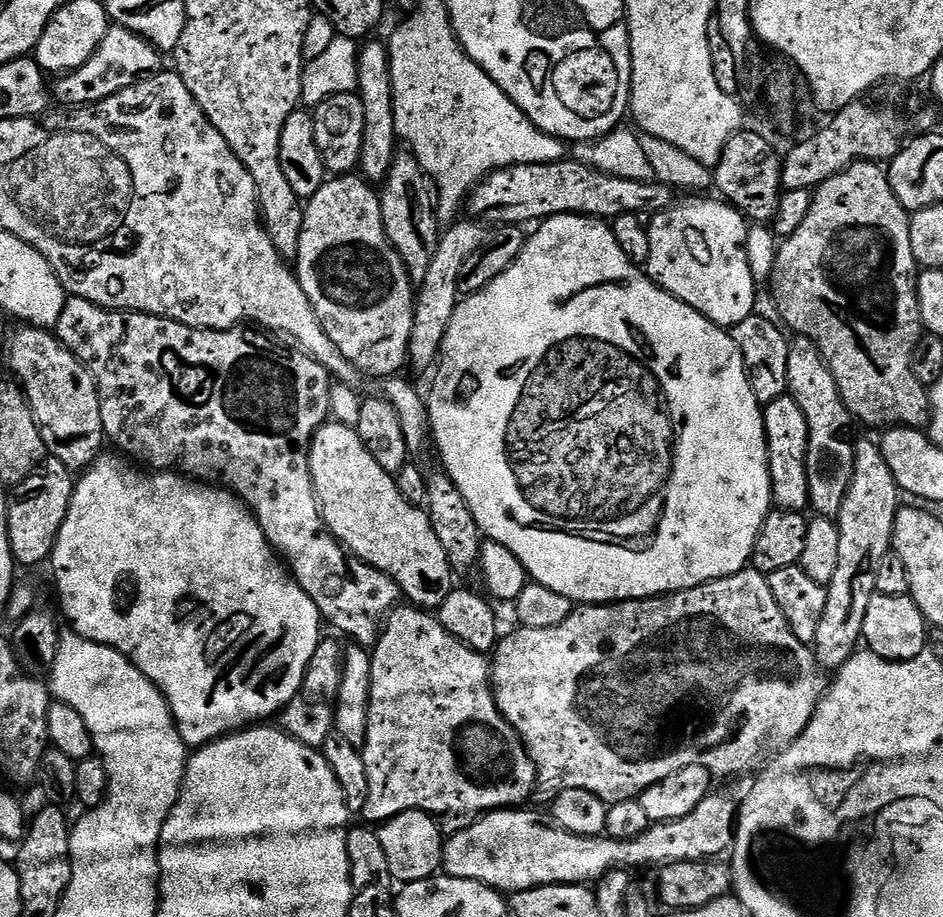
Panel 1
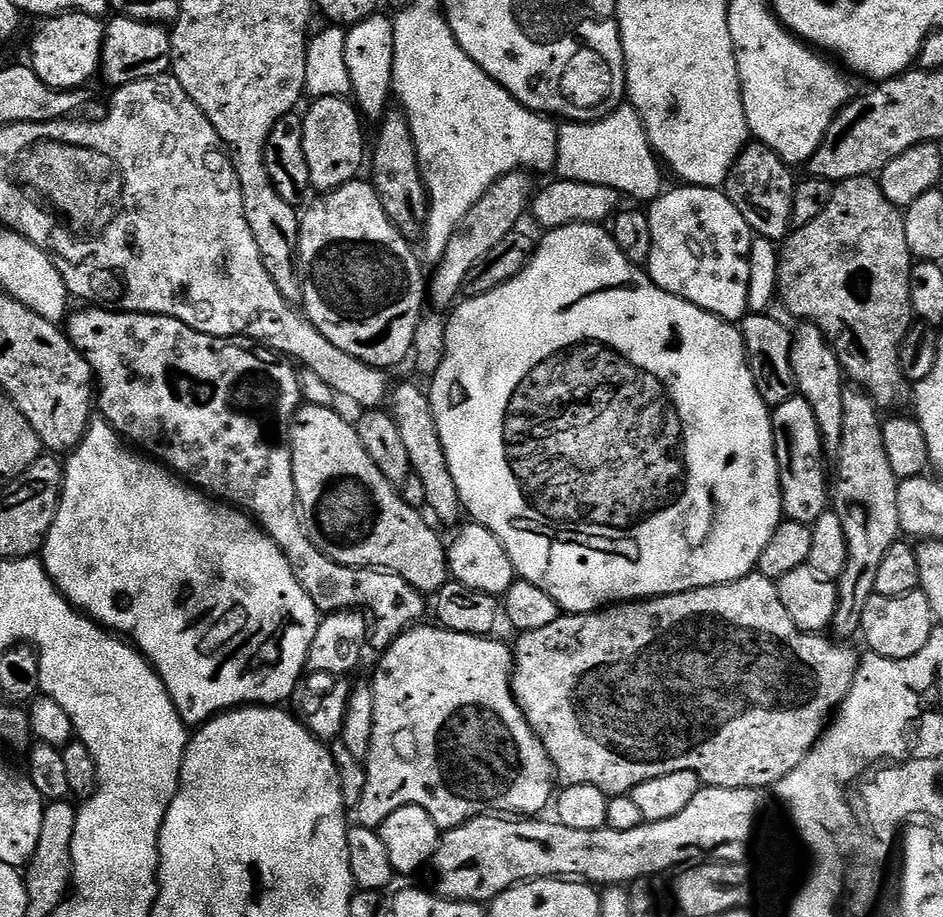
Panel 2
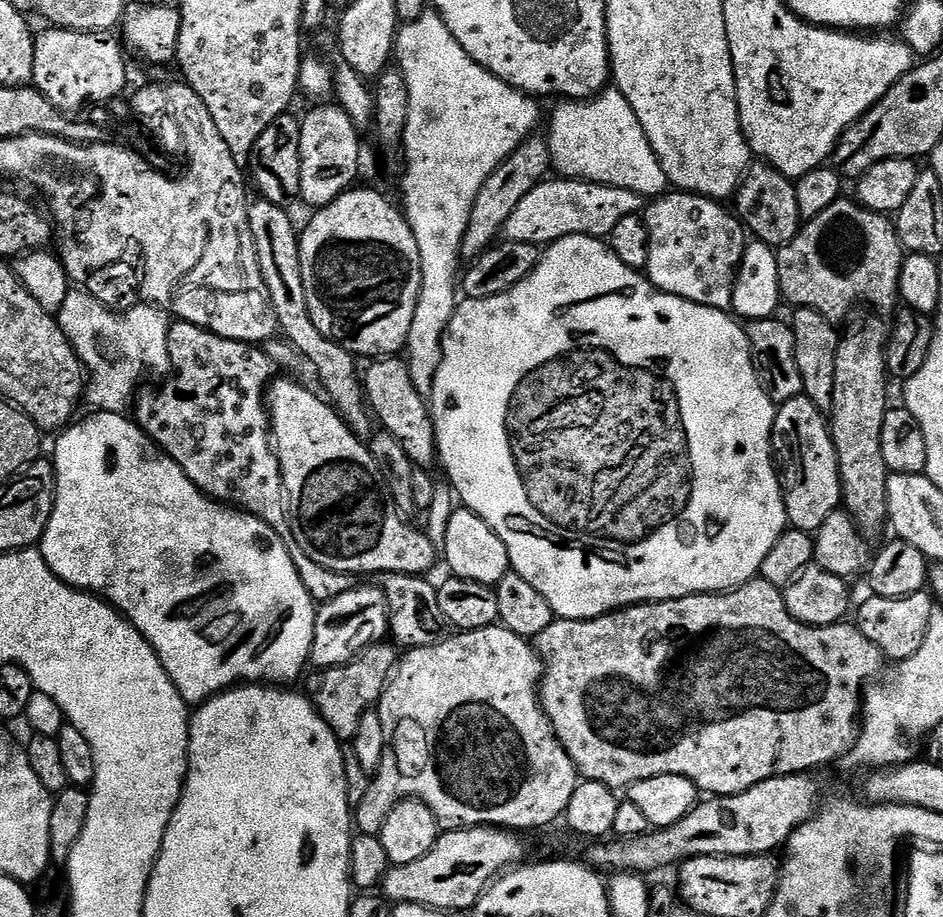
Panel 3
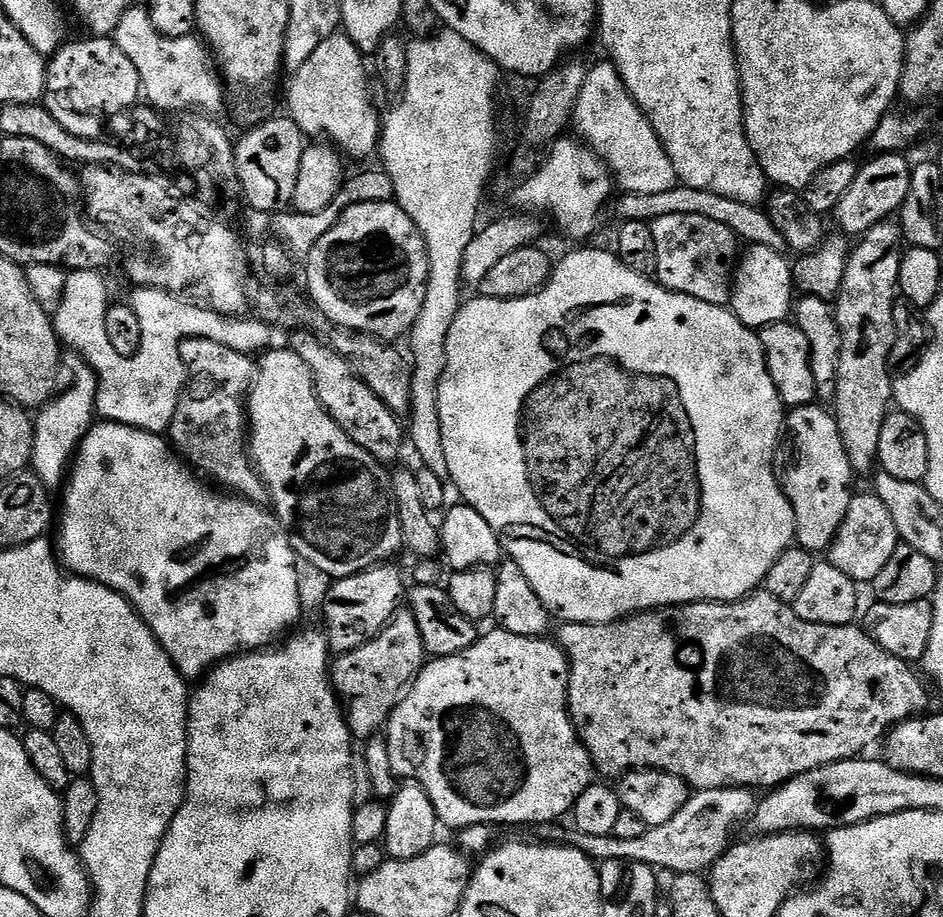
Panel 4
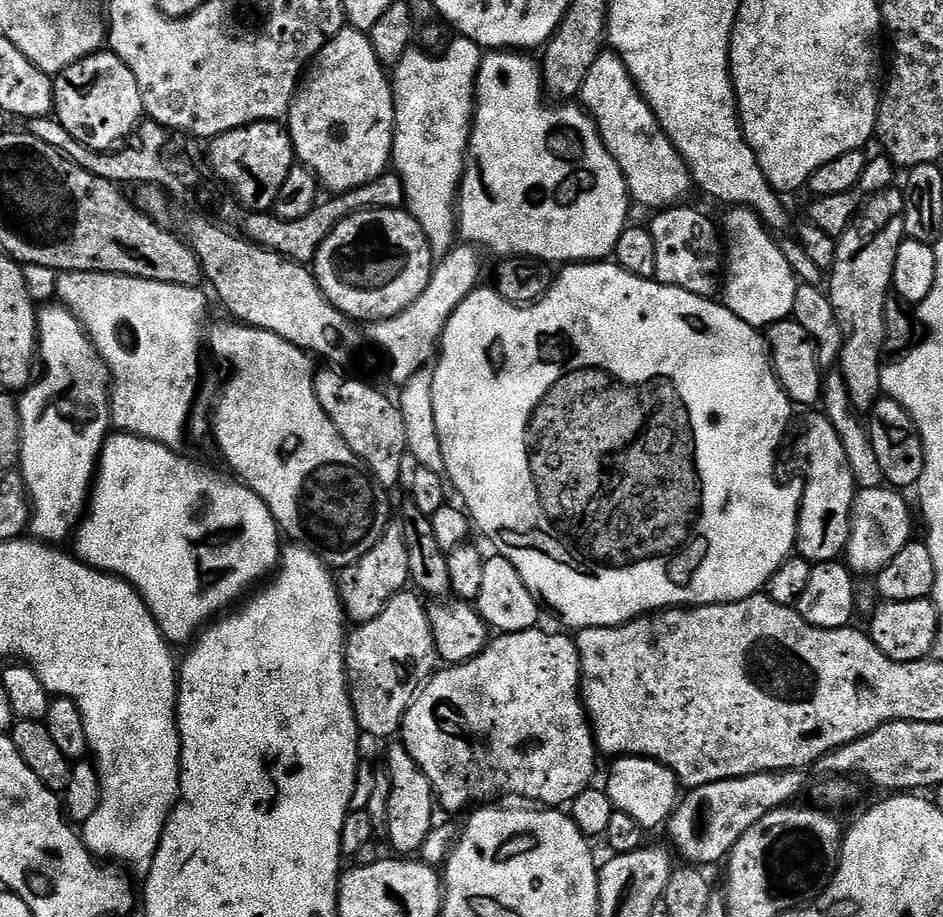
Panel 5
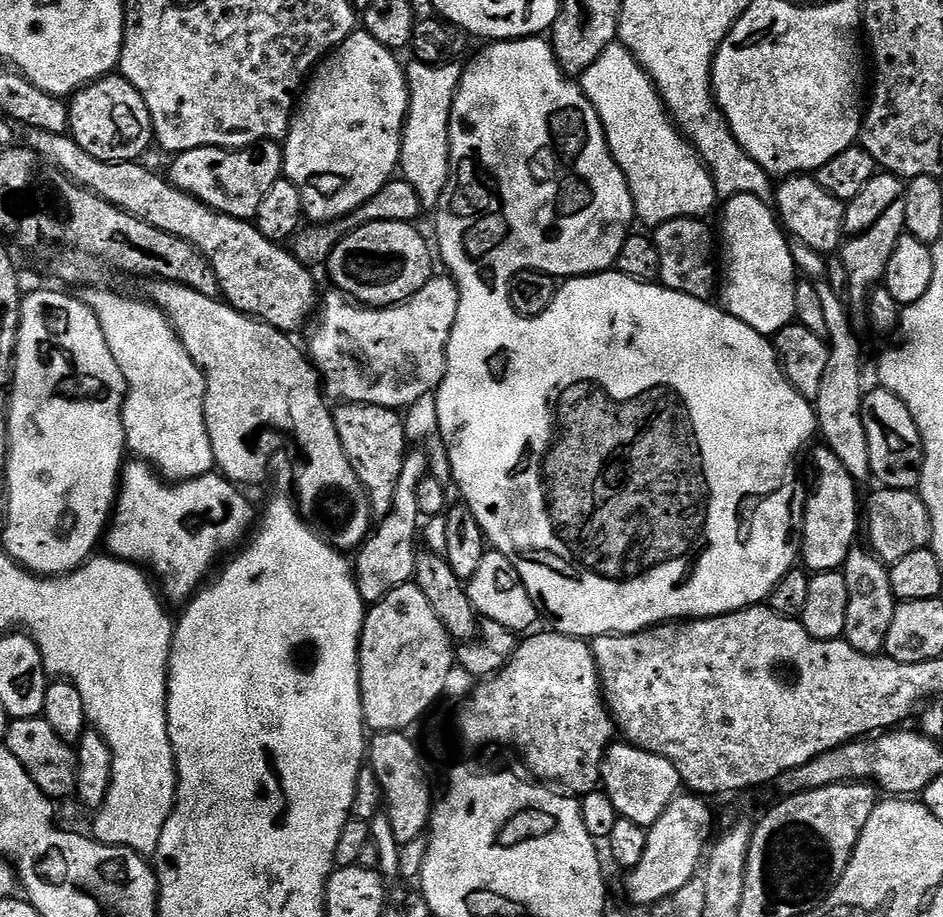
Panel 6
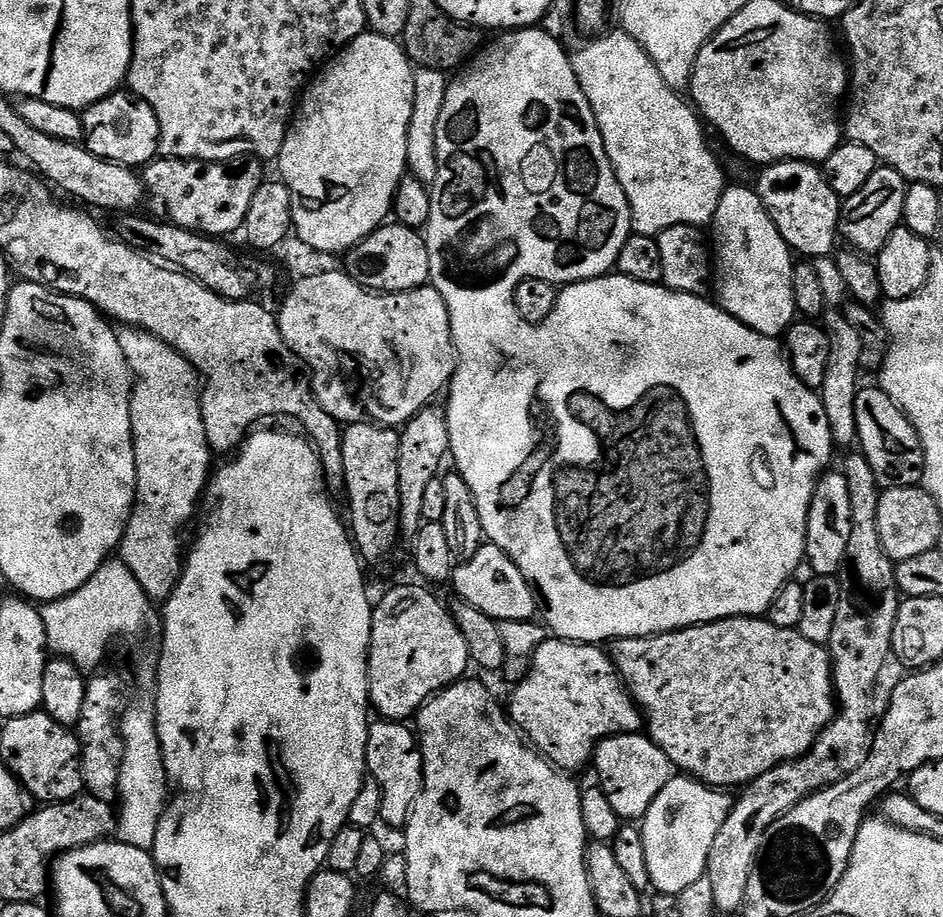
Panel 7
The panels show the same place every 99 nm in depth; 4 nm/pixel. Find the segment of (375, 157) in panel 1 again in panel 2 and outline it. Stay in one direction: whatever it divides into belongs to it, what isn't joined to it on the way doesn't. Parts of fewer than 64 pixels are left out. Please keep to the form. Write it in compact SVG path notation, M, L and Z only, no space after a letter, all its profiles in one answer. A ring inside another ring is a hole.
M373 14L365 18L362 22L351 25L347 29L345 38L346 67L350 72L350 82L352 83L351 99L354 101L361 117L368 116L373 122L384 119L386 109L393 103L394 93L392 91L392 75L394 74L394 26L393 17Z

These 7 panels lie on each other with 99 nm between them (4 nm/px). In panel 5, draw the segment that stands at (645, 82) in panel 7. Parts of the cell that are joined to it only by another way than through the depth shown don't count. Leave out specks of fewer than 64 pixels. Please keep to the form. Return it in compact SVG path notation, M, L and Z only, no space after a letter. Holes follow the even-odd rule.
M605 50L590 66L590 74L586 74L586 82L582 86L578 97L579 103L583 105L589 116L596 121L596 128L600 132L602 142L606 150L618 162L625 182L628 184L628 194L638 205L645 204L648 208L663 210L681 203L680 200L688 191L693 191L692 176L688 173L688 168L684 164L684 159L678 154L678 150L666 138L658 118L650 110L650 106L644 100L644 95L636 89L636 84L632 80L632 75L626 70L622 58L617 52Z

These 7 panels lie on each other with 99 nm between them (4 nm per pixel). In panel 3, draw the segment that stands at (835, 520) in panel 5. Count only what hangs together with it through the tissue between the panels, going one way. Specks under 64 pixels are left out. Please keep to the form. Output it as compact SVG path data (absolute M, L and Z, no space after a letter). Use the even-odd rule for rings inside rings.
M795 396L777 407L772 427L772 450L788 524L803 532L816 533L822 522L841 507L844 495L832 429L825 413L820 412L808 396Z

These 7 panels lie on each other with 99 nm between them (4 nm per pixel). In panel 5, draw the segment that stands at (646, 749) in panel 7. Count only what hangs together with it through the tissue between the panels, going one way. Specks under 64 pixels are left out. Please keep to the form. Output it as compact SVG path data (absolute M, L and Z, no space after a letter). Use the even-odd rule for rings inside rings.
M621 756L611 761L606 791L613 809L630 814L646 830L663 829L682 799L682 785L675 772L645 756Z

